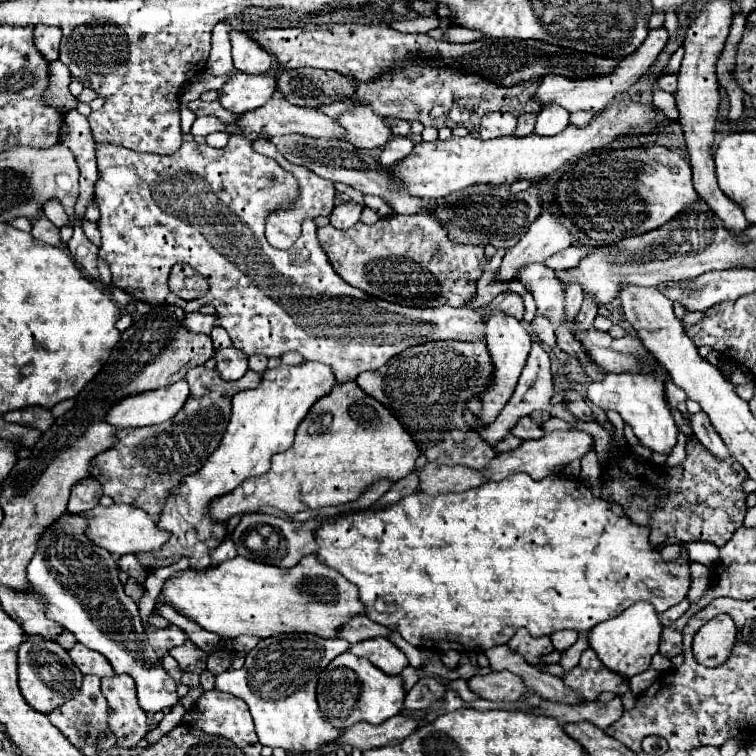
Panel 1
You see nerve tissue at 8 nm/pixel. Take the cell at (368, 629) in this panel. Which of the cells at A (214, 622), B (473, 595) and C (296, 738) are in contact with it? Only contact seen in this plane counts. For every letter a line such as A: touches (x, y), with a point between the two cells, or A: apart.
A: touches (348, 621)
B: touches (377, 623)
C: touches (344, 639)

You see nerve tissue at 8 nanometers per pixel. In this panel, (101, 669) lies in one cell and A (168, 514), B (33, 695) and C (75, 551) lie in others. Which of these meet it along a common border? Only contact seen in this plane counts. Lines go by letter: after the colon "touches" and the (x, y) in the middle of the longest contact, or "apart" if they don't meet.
A: apart
B: touches (75, 663)
C: touches (99, 653)

